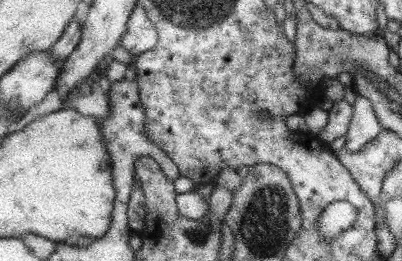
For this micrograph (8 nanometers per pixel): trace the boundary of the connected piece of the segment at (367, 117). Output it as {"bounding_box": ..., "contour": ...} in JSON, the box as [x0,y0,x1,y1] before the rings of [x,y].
{"bounding_box":[343,95,381,152],"contour":[[[356,95],[352,104],[352,115],[345,133],[343,149],[347,152],[359,150],[381,131],[377,117],[367,98]]]}

